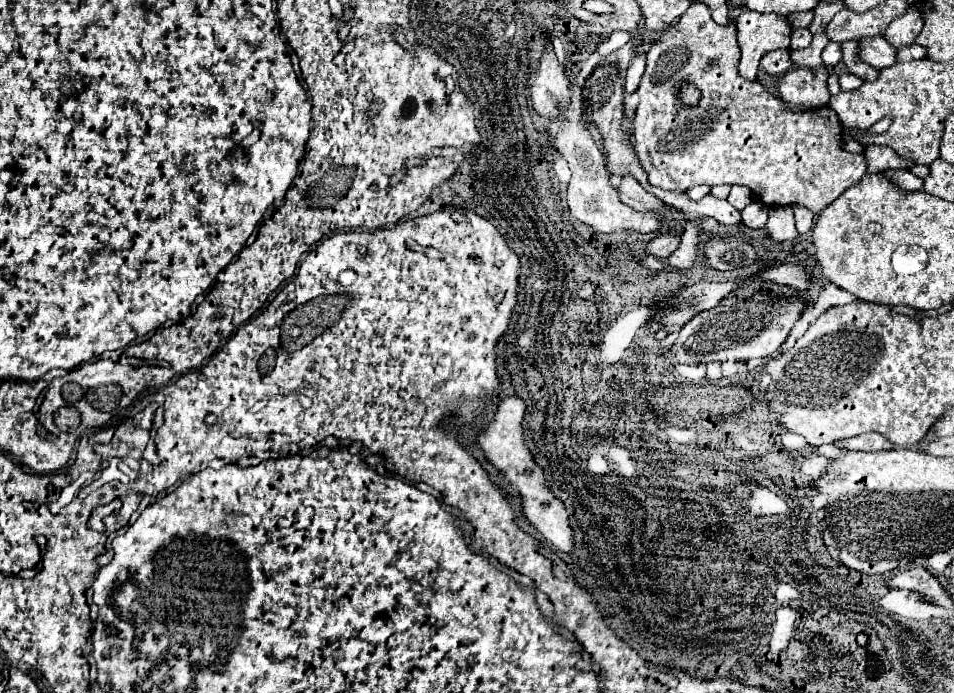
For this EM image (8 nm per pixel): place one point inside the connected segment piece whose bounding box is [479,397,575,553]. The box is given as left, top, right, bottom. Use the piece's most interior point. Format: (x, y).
(504, 443)

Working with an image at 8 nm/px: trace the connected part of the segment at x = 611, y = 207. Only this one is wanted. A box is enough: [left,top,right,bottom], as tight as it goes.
[547,109,661,233]

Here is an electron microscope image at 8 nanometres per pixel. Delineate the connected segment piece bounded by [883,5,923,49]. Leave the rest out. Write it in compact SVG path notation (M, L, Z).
M911 5L901 19L895 19L895 21L887 27L887 31L883 33L883 37L885 37L895 49L899 49L899 47L909 47L909 45L915 43L921 27L923 27L923 17L921 17L919 11Z

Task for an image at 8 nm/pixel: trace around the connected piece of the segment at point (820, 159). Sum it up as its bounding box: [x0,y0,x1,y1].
[633,3,865,215]

